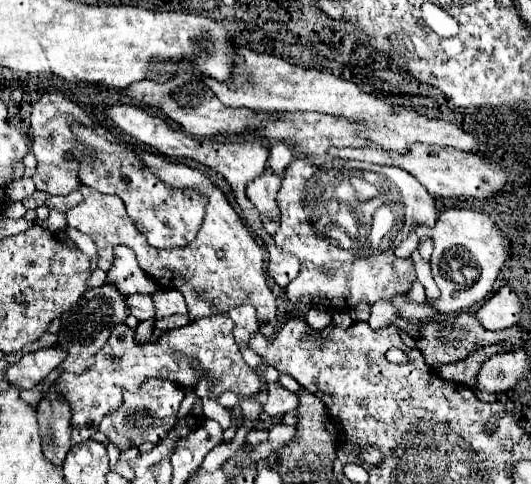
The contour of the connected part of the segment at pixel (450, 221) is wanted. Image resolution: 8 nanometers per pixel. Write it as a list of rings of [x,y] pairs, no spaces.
[[[449,208],[439,214],[437,224],[433,228],[415,228],[395,248],[395,254],[401,258],[409,258],[411,252],[417,250],[417,244],[423,236],[429,236],[435,244],[431,264],[435,282],[441,290],[441,298],[437,300],[437,304],[433,304],[433,308],[437,308],[441,314],[455,314],[479,304],[491,292],[493,282],[497,280],[497,274],[501,272],[507,260],[507,242],[501,228],[481,212]]]

